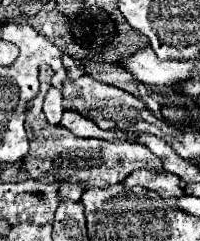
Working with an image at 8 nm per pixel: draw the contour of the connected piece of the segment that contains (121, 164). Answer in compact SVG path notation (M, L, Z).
M41 97L31 99L27 103L25 113L27 113L25 129L27 129L31 149L23 161L23 169L35 181L55 183L55 185L63 181L73 181L73 183L83 183L85 187L109 187L121 183L121 179L125 179L135 169L163 167L159 157L155 157L145 145L139 145L137 141L111 143L107 139L87 139L87 137L77 137L67 127L47 123L41 109Z

